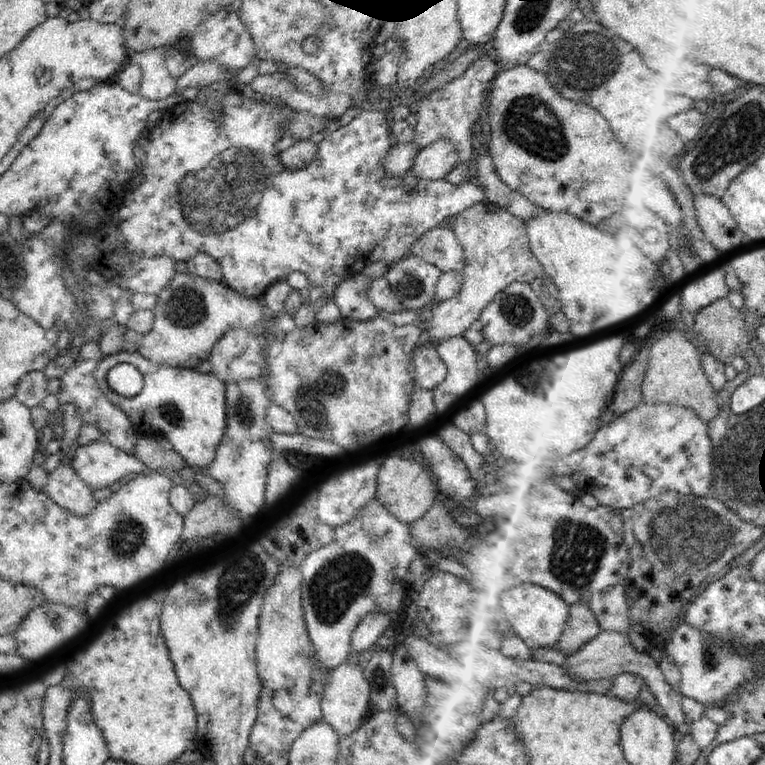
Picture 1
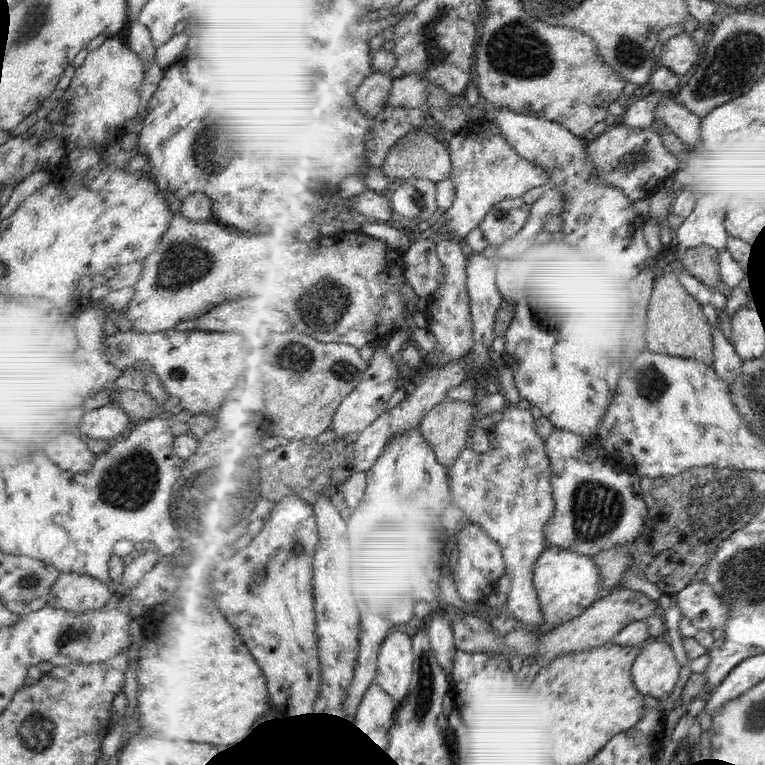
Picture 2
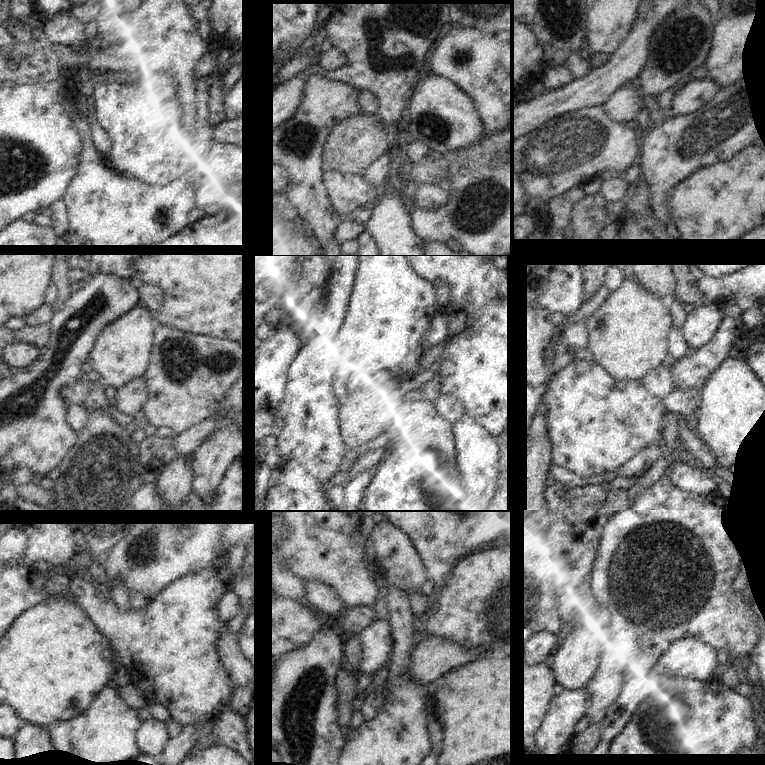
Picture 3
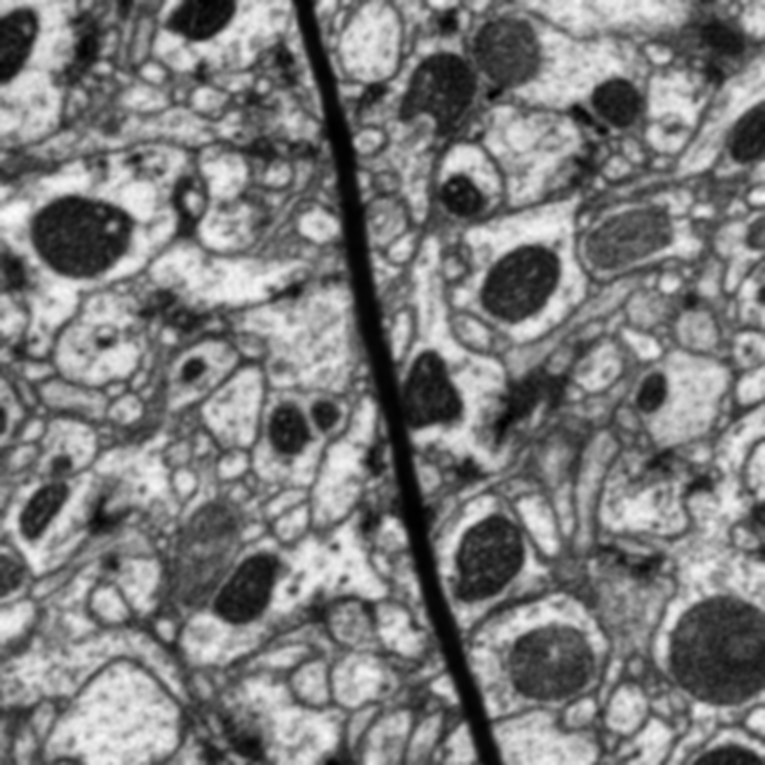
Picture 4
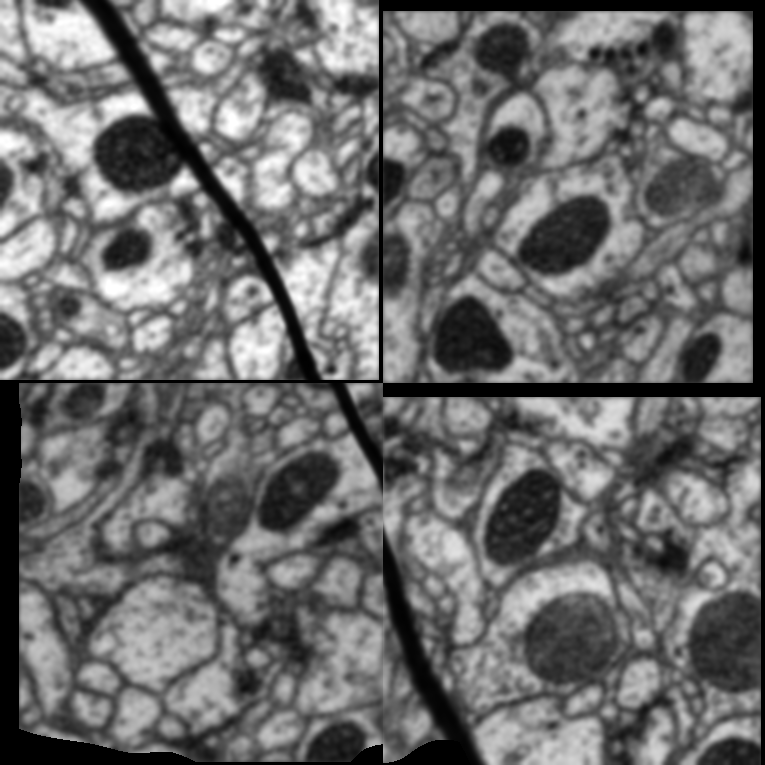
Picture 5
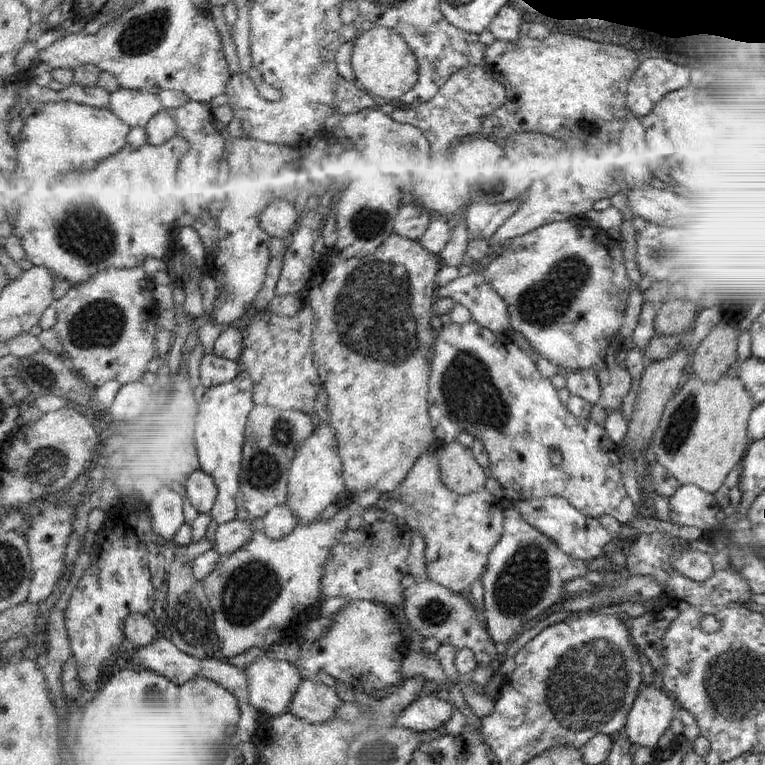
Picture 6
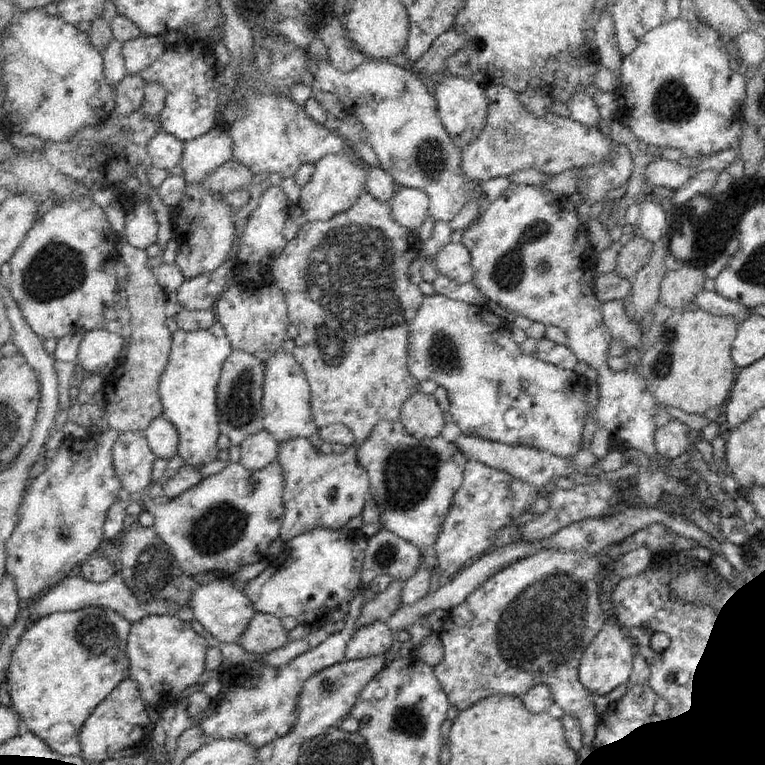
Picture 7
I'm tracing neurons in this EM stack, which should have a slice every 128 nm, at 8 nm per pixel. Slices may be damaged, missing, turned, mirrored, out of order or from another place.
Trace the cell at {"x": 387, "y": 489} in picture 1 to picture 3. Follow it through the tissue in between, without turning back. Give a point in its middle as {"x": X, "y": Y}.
{"x": 364, "y": 416}

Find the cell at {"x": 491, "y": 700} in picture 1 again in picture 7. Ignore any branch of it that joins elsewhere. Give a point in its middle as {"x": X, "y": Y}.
{"x": 375, "y": 640}

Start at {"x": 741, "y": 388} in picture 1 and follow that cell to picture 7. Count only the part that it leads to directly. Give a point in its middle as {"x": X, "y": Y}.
{"x": 756, "y": 337}

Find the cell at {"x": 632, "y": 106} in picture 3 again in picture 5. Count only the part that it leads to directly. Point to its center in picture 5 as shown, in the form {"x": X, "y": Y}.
{"x": 697, "y": 140}

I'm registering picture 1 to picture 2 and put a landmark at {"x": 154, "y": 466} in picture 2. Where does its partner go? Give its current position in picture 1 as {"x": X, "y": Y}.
{"x": 148, "y": 516}

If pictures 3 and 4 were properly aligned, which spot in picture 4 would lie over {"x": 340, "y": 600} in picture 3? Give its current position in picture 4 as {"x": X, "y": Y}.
{"x": 428, "y": 647}

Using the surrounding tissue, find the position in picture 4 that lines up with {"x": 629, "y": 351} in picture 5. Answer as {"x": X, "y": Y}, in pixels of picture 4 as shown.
{"x": 584, "y": 392}

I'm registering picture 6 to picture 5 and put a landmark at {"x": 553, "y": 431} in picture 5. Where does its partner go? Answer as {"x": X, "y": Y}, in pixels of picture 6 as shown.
{"x": 543, "y": 495}

